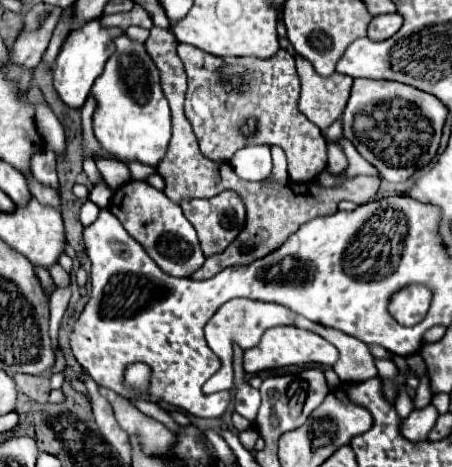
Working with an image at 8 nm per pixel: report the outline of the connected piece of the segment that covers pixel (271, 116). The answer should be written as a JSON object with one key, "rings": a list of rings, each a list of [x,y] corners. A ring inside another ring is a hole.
{"rings":[[[179,43],[177,53],[185,63],[187,71],[187,99],[185,99],[185,117],[193,127],[193,133],[199,141],[199,149],[207,159],[229,161],[233,153],[247,145],[272,146],[287,153],[289,177],[295,183],[313,181],[327,165],[327,141],[321,135],[321,129],[315,127],[303,113],[297,109],[299,101],[299,77],[295,71],[295,59],[279,49],[269,59],[257,57],[215,57],[197,47]]]}

